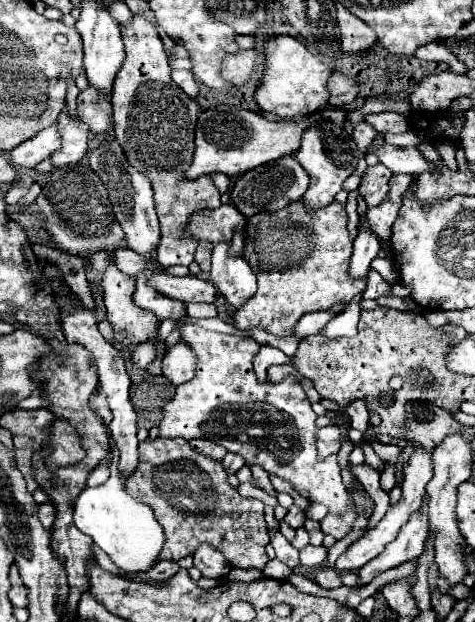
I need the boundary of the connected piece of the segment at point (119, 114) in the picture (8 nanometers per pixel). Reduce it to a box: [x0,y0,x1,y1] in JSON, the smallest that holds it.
[113,17,219,265]

